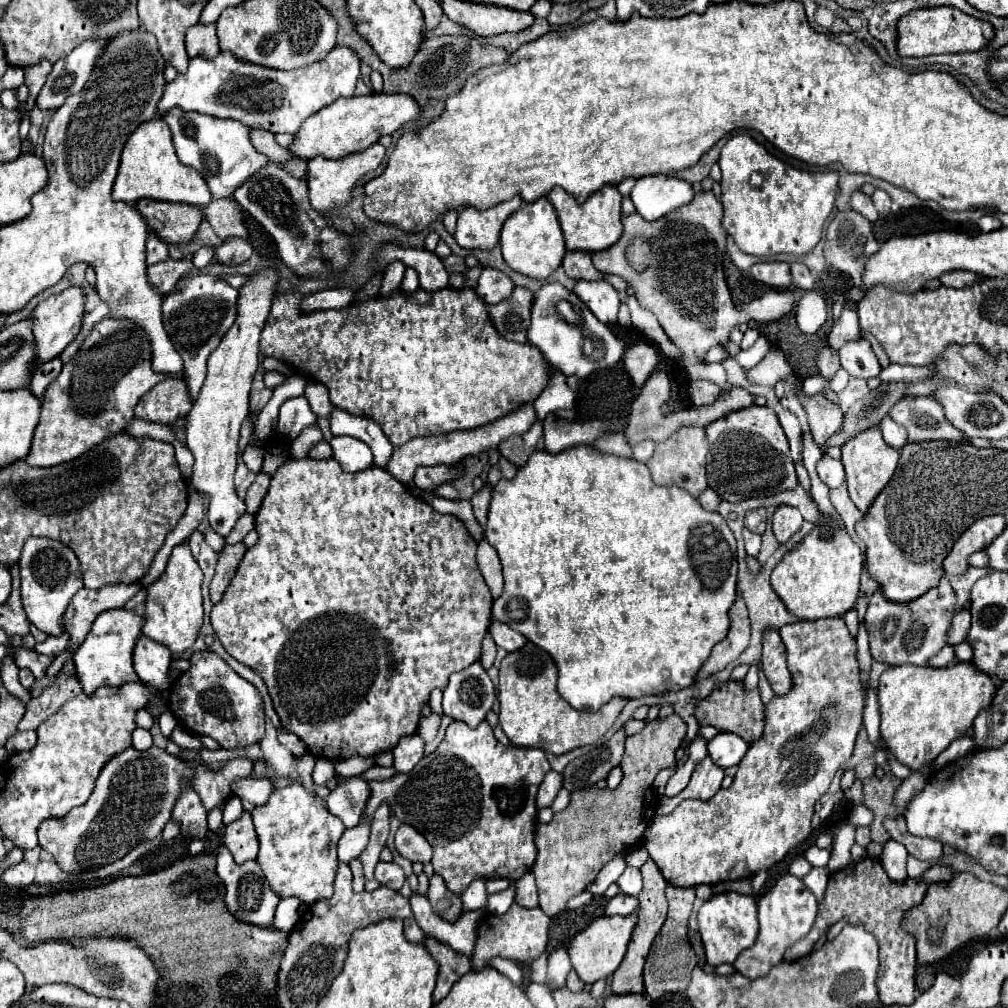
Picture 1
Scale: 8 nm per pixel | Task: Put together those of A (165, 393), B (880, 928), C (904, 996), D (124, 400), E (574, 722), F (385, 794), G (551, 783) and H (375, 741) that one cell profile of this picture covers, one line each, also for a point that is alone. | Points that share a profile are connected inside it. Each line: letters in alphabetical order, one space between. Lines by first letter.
A
B C
D
E
F
G
H

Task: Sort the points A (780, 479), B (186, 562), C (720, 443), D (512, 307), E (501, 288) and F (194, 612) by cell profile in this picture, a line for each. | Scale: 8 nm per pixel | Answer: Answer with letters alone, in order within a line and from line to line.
A C
B F
D
E

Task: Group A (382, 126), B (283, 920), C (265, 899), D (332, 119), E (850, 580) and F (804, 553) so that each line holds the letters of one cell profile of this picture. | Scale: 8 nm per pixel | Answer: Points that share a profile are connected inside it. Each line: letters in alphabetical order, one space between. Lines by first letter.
A D
B
C
E F

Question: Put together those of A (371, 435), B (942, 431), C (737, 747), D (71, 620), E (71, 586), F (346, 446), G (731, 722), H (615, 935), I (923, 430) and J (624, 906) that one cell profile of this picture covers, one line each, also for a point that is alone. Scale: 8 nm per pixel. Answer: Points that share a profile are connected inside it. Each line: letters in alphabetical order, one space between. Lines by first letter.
A
B I
C
D
E
F
G
H
J

